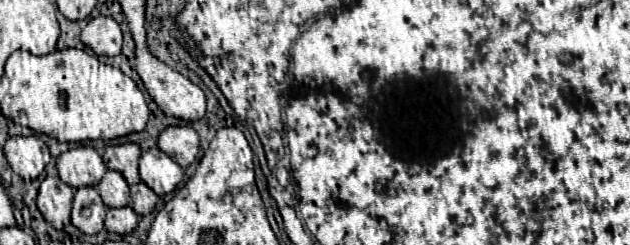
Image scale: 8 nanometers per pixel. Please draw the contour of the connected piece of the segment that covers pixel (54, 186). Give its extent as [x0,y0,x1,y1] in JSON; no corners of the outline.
[37,177,75,229]

